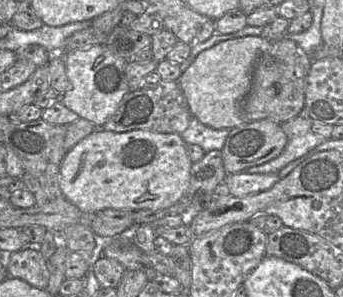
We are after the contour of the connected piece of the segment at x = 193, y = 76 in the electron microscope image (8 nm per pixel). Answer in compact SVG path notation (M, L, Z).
M245 36L222 41L202 51L178 79L192 116L213 129L233 129L251 122L243 110L243 103L251 88L255 63L270 48L270 44L271 42L262 36Z

